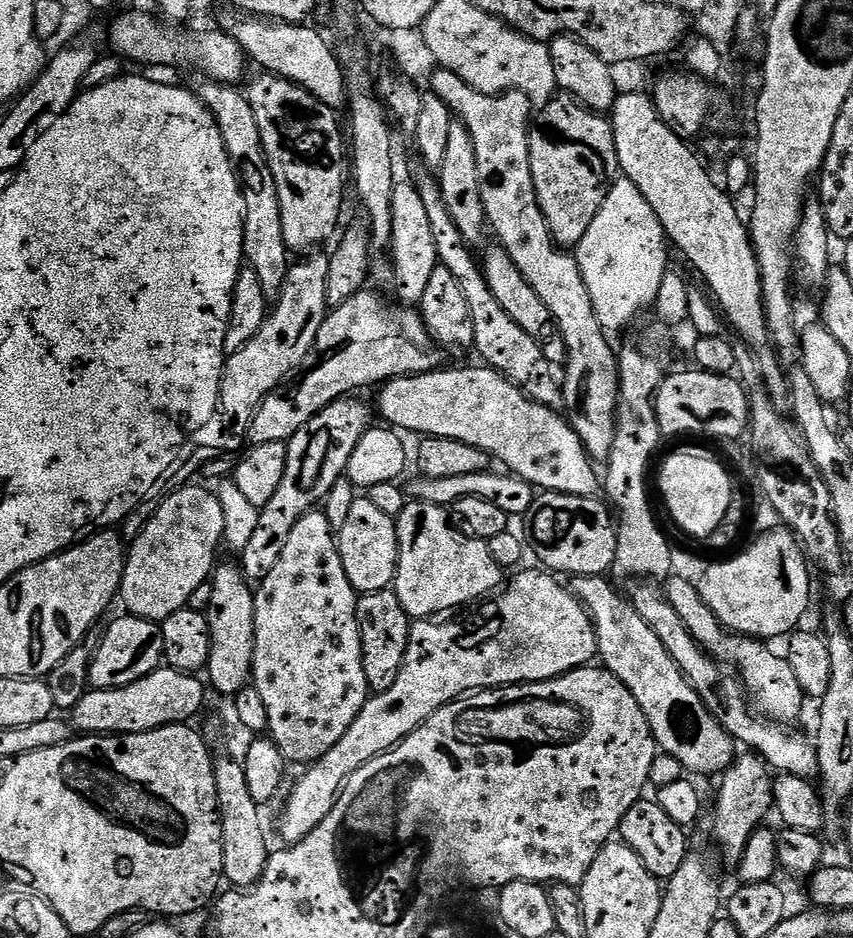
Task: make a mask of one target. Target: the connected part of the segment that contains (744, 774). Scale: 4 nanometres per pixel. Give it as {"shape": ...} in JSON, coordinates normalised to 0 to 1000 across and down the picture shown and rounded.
{"shape":[[[868,804],[848,824],[844,846],[839,851],[839,887],[849,899],[849,913],[858,919],[871,913],[879,893],[907,861],[905,838],[907,823],[899,810],[890,804]]]}

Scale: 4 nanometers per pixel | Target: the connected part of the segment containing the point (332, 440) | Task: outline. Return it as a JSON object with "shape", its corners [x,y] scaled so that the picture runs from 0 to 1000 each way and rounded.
{"shape":[[[422,424],[394,426],[382,433],[382,437],[363,446],[360,454],[336,470],[335,505],[331,505],[331,514],[326,517],[321,531],[317,531],[317,535],[312,535],[312,539],[305,543],[302,562],[298,565],[293,579],[279,593],[280,604],[286,607],[292,619],[304,620],[312,616],[312,612],[317,612],[317,607],[326,599],[326,595],[331,595],[331,585],[340,575],[349,552],[379,535],[392,517],[407,504],[415,475],[420,475],[420,471],[438,452],[437,436],[431,436],[424,428],[417,425]]]}

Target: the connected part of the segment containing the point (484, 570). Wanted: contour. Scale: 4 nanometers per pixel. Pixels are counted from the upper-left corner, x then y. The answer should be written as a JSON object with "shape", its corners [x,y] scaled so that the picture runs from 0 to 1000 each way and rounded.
{"shape":[[[475,536],[471,548],[464,554],[464,568],[469,594],[464,604],[462,630],[479,659],[511,659],[515,658],[515,652],[539,648],[543,644],[557,645],[576,636],[592,622],[592,607],[579,599],[579,591],[574,591],[571,579],[542,569],[531,561],[526,547],[515,537]]]}

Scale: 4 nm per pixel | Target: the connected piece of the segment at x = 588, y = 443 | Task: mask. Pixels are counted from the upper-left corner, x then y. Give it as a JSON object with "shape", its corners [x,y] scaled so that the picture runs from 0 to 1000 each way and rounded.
{"shape":[[[511,75],[506,81],[506,94],[504,94],[505,101],[518,104],[518,109],[525,111],[525,116],[531,119],[538,128],[538,131],[545,132],[549,136],[550,143],[553,144],[556,151],[556,164],[560,164],[560,194],[565,198],[565,215],[567,223],[572,229],[572,237],[576,246],[581,246],[585,263],[593,267],[593,271],[598,271],[598,275],[603,279],[603,284],[607,284],[607,288],[612,292],[612,296],[617,296],[617,301],[621,301],[621,305],[626,309],[626,313],[631,313],[631,318],[635,318],[635,322],[640,322],[640,330],[645,330],[648,342],[654,346],[657,344],[657,354],[661,357],[661,367],[667,371],[666,375],[666,393],[661,397],[661,405],[659,401],[659,413],[661,416],[661,435],[664,436],[664,447],[671,453],[671,457],[678,463],[678,467],[682,471],[682,475],[688,480],[691,486],[695,491],[708,493],[712,491],[715,480],[720,475],[720,467],[722,466],[722,441],[727,434],[727,386],[725,383],[723,372],[717,372],[717,367],[712,362],[710,352],[701,343],[701,335],[696,335],[696,322],[692,320],[692,309],[687,307],[687,301],[682,294],[682,288],[674,272],[669,268],[662,267],[655,260],[652,260],[651,254],[646,252],[645,241],[641,240],[641,235],[637,230],[635,224],[632,222],[631,207],[627,206],[626,192],[623,189],[621,179],[621,160],[620,154],[620,140],[621,129],[626,124],[626,116],[624,110],[620,109],[619,102],[615,98],[587,98],[585,102],[576,102],[574,100],[565,100],[560,96],[556,96],[556,92],[551,92],[546,87],[542,87],[542,83],[537,83],[530,77],[519,75]]]}

